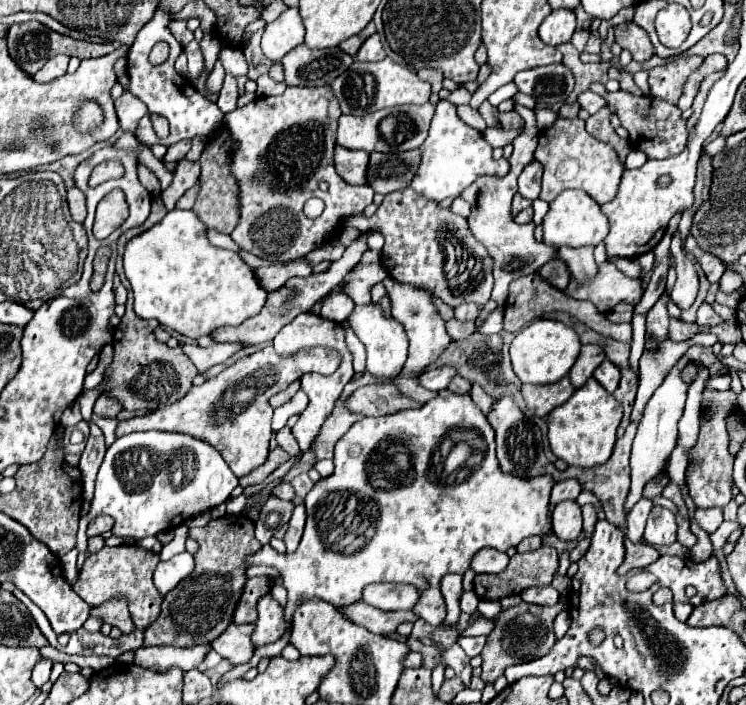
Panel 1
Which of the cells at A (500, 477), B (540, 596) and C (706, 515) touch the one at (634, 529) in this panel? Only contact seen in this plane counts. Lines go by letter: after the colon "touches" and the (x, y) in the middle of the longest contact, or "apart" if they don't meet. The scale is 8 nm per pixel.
A: apart
B: apart
C: apart

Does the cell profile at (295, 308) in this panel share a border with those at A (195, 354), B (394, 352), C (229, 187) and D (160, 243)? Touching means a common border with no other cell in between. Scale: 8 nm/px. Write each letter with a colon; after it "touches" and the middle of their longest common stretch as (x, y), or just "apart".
A: touches (228, 342)
B: apart
C: apart
D: touches (244, 320)

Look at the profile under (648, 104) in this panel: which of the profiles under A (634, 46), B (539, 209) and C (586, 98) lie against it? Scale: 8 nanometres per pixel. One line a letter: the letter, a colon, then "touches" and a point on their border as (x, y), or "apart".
A: apart
B: apart
C: touches (600, 95)

